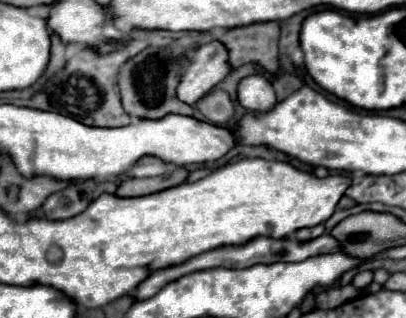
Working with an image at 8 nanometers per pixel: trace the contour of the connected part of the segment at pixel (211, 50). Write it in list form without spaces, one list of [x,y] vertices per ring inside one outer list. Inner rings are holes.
[[[209,40],[193,50],[189,66],[177,84],[177,98],[193,106],[231,72],[229,52],[223,42]]]

